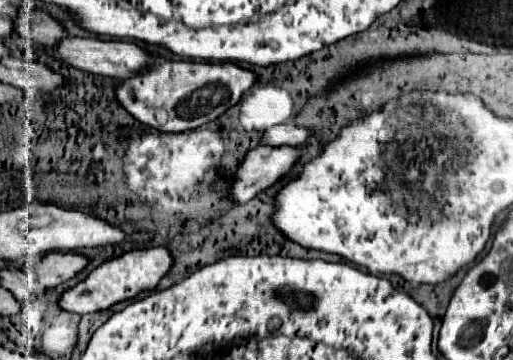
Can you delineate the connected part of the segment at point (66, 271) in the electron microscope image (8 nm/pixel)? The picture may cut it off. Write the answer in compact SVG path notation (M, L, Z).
M50 252L36 264L36 272L46 288L54 288L74 278L88 264L90 260L76 252Z

